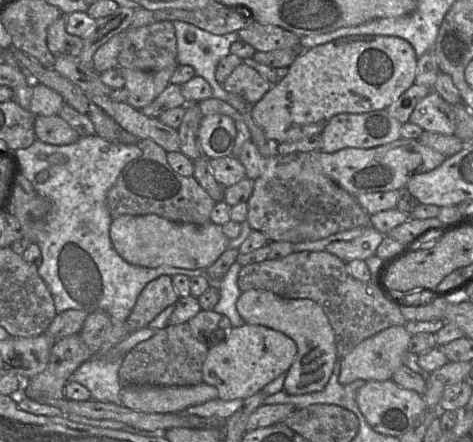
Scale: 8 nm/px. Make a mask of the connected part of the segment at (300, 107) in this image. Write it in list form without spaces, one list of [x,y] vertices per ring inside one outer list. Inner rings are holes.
[[[347,36],[304,50],[288,67],[287,75],[249,111],[265,135],[277,141],[294,142],[321,133],[329,120],[340,113],[360,114],[387,109],[415,82],[417,56],[412,45],[395,36]]]

